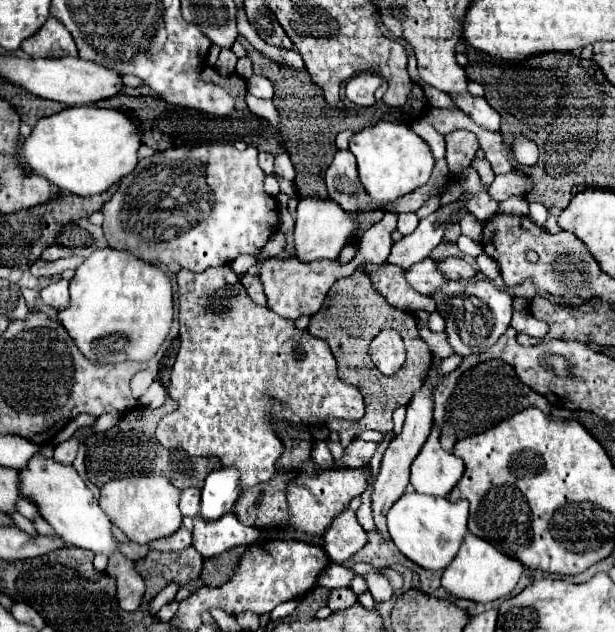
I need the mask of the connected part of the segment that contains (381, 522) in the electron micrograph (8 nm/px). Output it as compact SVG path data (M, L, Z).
M432 356L432 362L430 362L430 368L426 370L426 376L422 380L422 386L418 392L414 392L410 404L408 404L408 410L406 410L406 420L404 420L404 428L398 436L392 438L392 442L388 444L384 456L382 456L382 466L380 466L380 474L374 482L374 492L372 492L372 512L374 512L374 522L376 522L376 528L388 538L388 530L386 530L386 512L390 510L390 506L404 494L404 488L408 486L410 482L410 464L414 462L414 458L418 456L420 448L424 446L430 430L432 430L432 424L434 424L434 392L436 388L442 384L444 380L444 374L438 372L438 366L442 364L442 358L438 356Z

